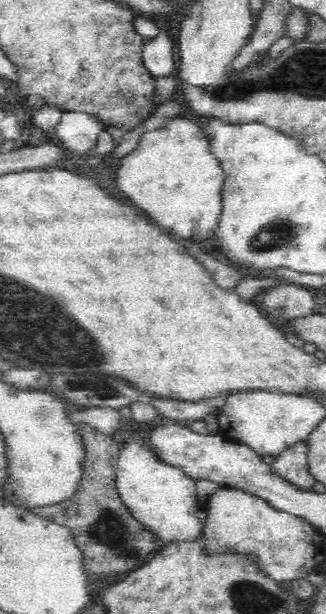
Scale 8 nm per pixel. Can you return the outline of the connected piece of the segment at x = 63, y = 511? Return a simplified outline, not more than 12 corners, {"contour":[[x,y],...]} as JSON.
{"contour":[[81,424],[83,478],[33,512],[71,529],[86,573],[130,573],[164,544],[120,499],[118,443]]}

